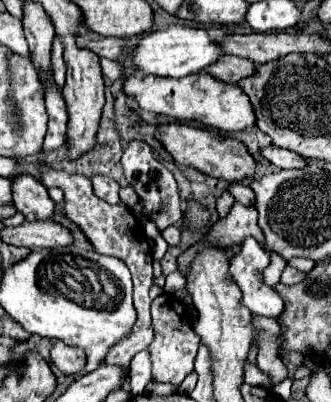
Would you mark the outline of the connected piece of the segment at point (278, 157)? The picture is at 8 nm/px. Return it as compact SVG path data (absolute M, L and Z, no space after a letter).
M275 146L261 148L259 154L261 154L267 162L271 162L273 166L283 168L283 170L287 170L287 168L305 168L305 166L307 166L307 160L301 158L299 154L289 152L289 150L283 150L283 148L275 148Z

